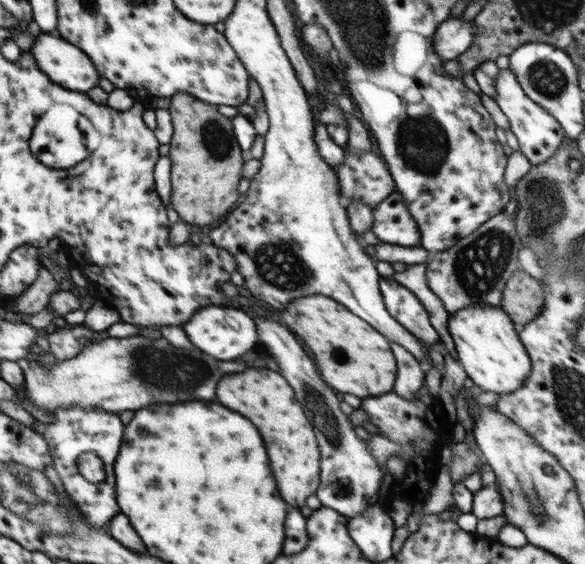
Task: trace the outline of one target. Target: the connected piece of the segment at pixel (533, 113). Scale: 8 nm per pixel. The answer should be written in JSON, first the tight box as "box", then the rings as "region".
{"box":[494,69,566,165],"region":[[[509,69],[499,71],[494,100],[508,117],[510,130],[518,138],[520,153],[525,155],[531,164],[538,165],[556,153],[561,142],[566,138],[562,125],[548,111],[545,111],[524,94],[524,90],[520,88],[514,73],[510,72]]]}

